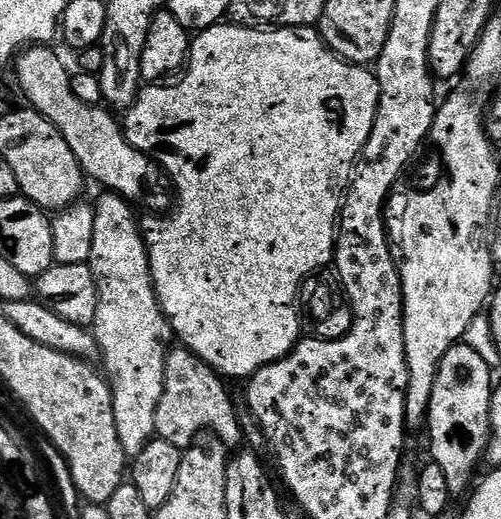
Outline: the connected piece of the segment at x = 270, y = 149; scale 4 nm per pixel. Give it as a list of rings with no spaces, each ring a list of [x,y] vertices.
[[[219,24],[217,26],[209,26],[207,30],[201,31],[190,43],[190,56],[188,65],[185,67],[184,73],[181,75],[182,83],[179,86],[166,86],[170,84],[146,84],[139,89],[138,98],[130,105],[130,109],[124,114],[124,129],[126,138],[140,152],[156,156],[156,161],[166,175],[170,177],[170,181],[176,191],[176,209],[169,215],[170,219],[166,222],[166,238],[146,238],[146,251],[150,257],[150,271],[152,272],[152,280],[154,281],[154,291],[158,297],[158,303],[162,306],[164,316],[170,321],[170,328],[175,339],[178,338],[185,349],[191,350],[201,362],[206,362],[213,370],[218,371],[223,379],[242,378],[249,379],[251,374],[256,373],[260,368],[264,368],[268,364],[272,364],[276,360],[286,357],[293,350],[294,345],[300,340],[298,334],[298,318],[300,319],[300,310],[295,303],[299,301],[300,291],[303,282],[307,278],[317,275],[327,265],[328,267],[334,260],[334,247],[336,245],[336,227],[340,221],[340,207],[344,201],[344,191],[347,189],[348,183],[352,177],[352,171],[361,155],[362,149],[366,146],[368,136],[372,132],[372,124],[376,116],[376,108],[380,100],[380,88],[378,80],[373,69],[367,68],[362,64],[355,64],[346,61],[345,58],[338,57],[325,42],[322,41],[322,35],[317,29],[309,26],[295,26],[293,28],[251,28],[248,26],[240,26],[237,24]]]

